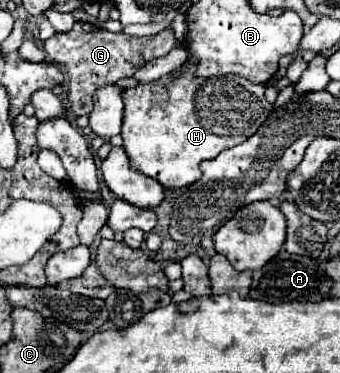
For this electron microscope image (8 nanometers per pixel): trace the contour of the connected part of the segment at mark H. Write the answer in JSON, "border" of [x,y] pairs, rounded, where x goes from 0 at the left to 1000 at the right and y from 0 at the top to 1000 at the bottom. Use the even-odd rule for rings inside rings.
{"border":[[[565,182],[535,188],[535,193],[518,193],[518,209],[506,209],[506,204],[476,204],[476,209],[453,214],[453,220],[441,220],[441,225],[412,225],[412,231],[400,231],[400,236],[376,236],[376,241],[365,247],[365,332],[359,332],[359,370],[365,370],[365,386],[359,386],[359,397],[365,397],[365,408],[371,408],[376,429],[382,429],[382,445],[388,445],[394,456],[406,456],[412,466],[465,483],[482,504],[541,504],[541,499],[571,493],[571,488],[594,472],[588,434],[624,429],[624,424],[635,424],[653,402],[712,386],[712,381],[729,375],[729,370],[765,343],[765,332],[782,322],[782,311],[788,311],[794,295],[800,295],[800,279],[776,263],[776,241],[782,241],[776,225],[747,225],[747,220],[735,220],[735,214],[724,214],[724,209],[712,209],[712,204],[624,204],[618,214],[594,214],[588,204],[576,204],[576,193],[571,193]]]}

